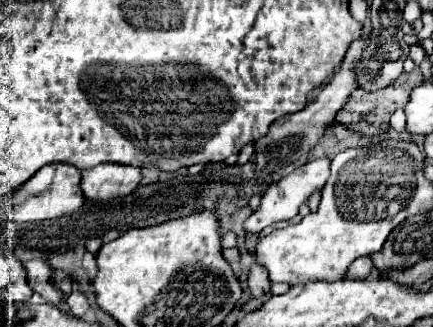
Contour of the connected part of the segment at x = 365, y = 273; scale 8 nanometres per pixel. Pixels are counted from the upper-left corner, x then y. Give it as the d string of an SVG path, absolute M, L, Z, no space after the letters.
M362 257L362 259L356 259L350 269L348 269L348 275L346 279L366 279L374 273L372 269L372 259L370 257Z

